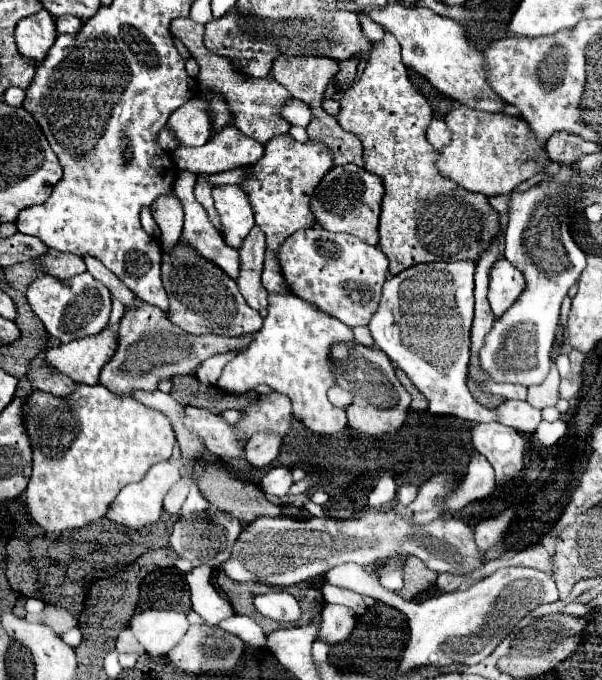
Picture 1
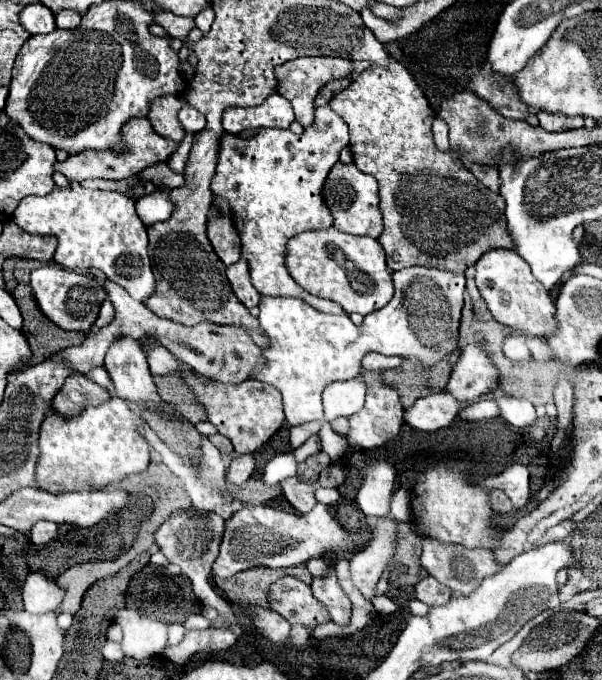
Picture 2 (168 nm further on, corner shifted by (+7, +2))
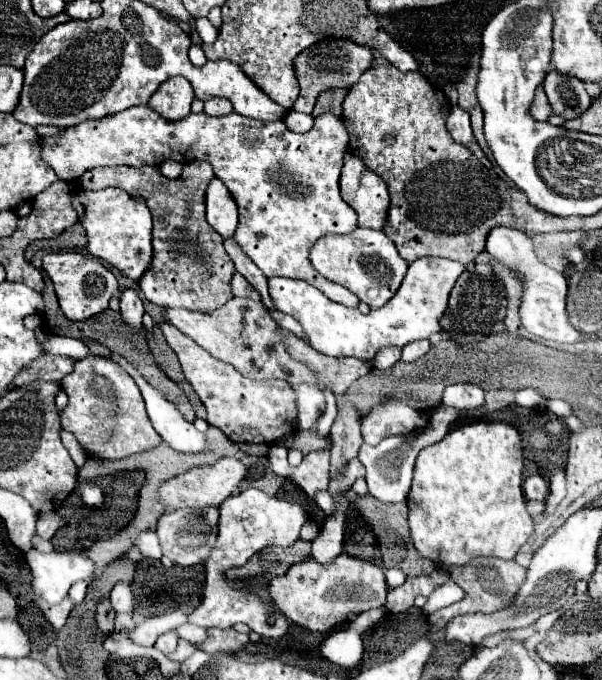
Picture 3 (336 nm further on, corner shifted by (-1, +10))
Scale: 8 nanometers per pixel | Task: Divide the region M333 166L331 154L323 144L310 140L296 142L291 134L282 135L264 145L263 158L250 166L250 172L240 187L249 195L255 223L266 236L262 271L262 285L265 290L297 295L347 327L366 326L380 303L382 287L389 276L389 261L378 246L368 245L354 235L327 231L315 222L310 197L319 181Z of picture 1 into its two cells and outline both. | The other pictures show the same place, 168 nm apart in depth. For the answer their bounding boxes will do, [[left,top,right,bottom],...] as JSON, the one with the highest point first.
[[240,134,334,293],[274,222,389,327]]

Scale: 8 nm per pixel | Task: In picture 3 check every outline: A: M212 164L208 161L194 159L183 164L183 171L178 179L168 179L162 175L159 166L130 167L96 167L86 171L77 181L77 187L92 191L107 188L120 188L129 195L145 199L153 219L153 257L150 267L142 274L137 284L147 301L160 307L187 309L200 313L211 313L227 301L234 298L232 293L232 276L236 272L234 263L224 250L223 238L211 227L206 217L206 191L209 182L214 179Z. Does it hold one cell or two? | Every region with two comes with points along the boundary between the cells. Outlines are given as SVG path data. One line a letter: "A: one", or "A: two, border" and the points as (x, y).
A: one

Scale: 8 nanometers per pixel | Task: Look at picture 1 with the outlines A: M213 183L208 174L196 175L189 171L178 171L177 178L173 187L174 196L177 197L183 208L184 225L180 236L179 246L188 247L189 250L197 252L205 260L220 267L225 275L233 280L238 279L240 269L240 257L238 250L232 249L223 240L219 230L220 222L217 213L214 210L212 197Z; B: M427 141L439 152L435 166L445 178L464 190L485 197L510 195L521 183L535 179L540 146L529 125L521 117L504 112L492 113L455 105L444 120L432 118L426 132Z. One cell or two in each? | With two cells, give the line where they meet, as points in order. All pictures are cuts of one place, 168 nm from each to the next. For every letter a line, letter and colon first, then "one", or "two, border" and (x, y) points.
A: two, border (197, 175), (193, 188), (194, 197), (208, 214), (209, 220), (218, 229)
B: two, border (444, 120), (450, 133), (450, 138), (439, 151)

